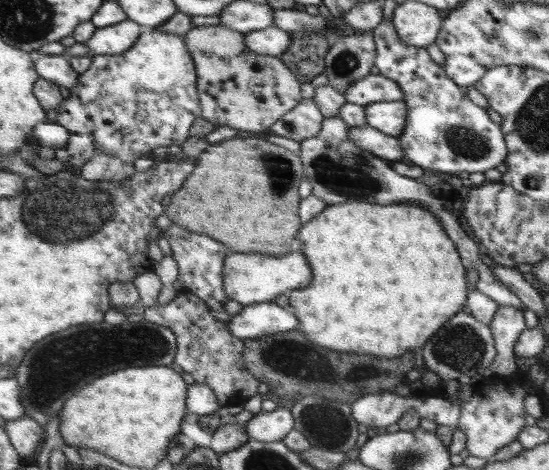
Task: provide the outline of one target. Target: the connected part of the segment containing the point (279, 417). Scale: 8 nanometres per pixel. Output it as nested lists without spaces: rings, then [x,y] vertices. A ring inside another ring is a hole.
[[[277,407],[272,412],[254,414],[247,421],[245,431],[249,439],[265,442],[281,441],[288,432],[295,428],[295,419],[292,411],[284,407]]]

